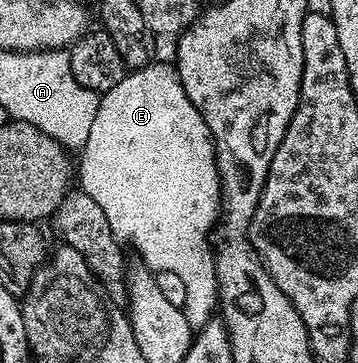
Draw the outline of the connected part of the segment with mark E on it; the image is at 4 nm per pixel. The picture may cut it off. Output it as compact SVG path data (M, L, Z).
M158 60L152 61L145 67L134 69L126 76L123 76L121 82L117 82L112 90L102 93L99 99L96 117L93 118L92 129L89 130L89 137L81 146L81 160L77 162L77 182L80 189L89 194L104 211L109 221L110 229L118 239L130 244L137 250L140 260L146 267L154 273L161 270L175 271L175 268L167 268L171 260L163 260L163 256L171 256L171 252L179 252L183 244L191 244L191 240L203 240L203 244L210 241L214 226L218 221L221 210L222 188L220 186L219 171L216 168L215 144L212 142L212 136L209 134L205 120L200 111L189 101L185 94L184 87L181 86L178 69L174 65L167 65Z

